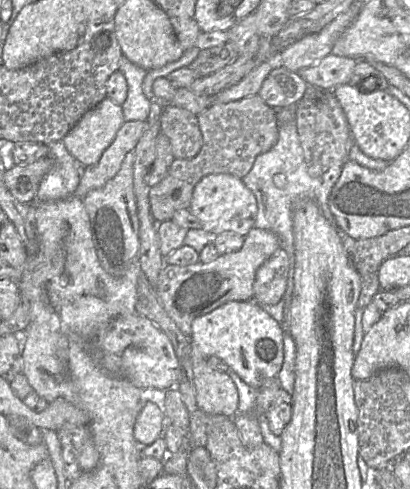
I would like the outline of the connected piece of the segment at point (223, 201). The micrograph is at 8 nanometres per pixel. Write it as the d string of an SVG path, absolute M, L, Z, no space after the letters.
M220 173L207 175L196 184L189 210L200 221L201 229L208 233L218 235L230 231L245 237L255 226L258 206L241 178Z

